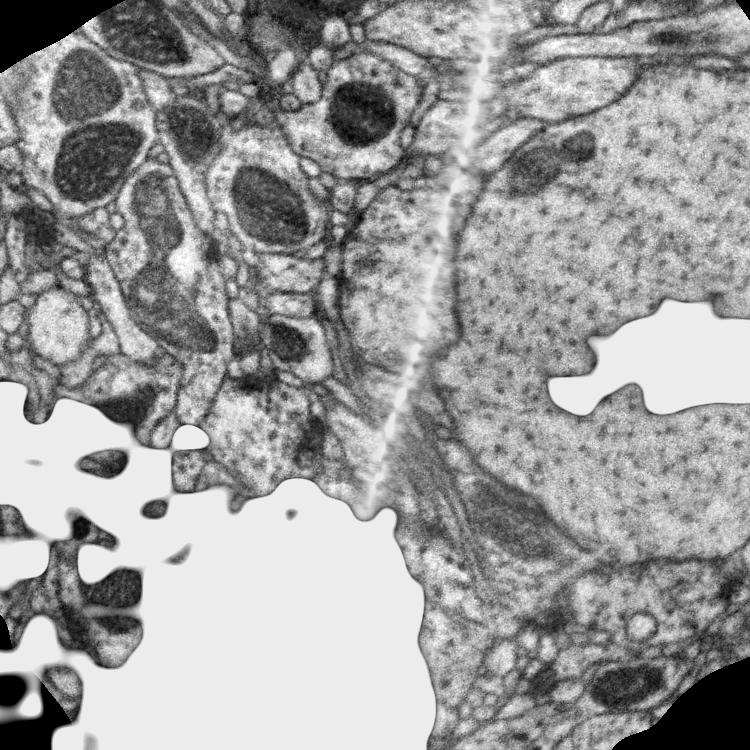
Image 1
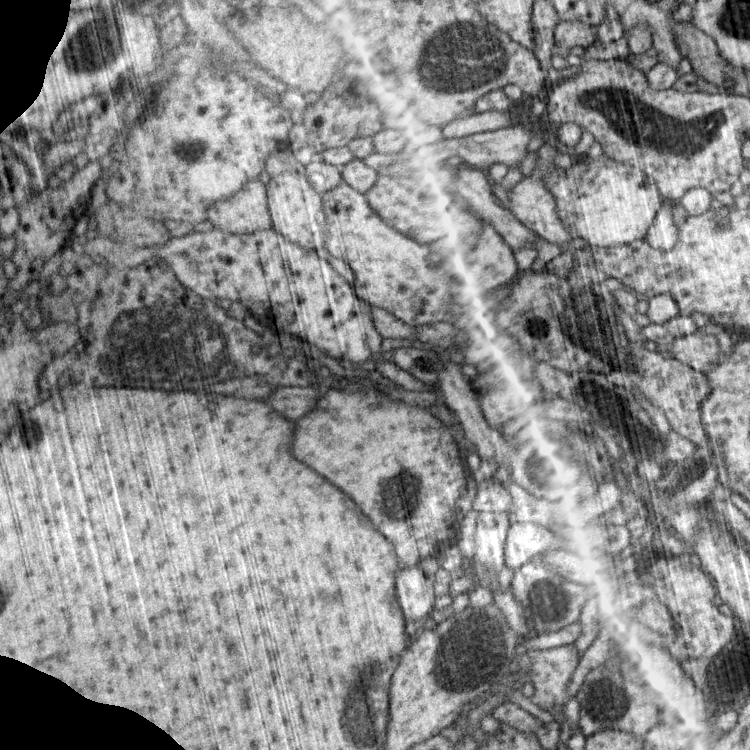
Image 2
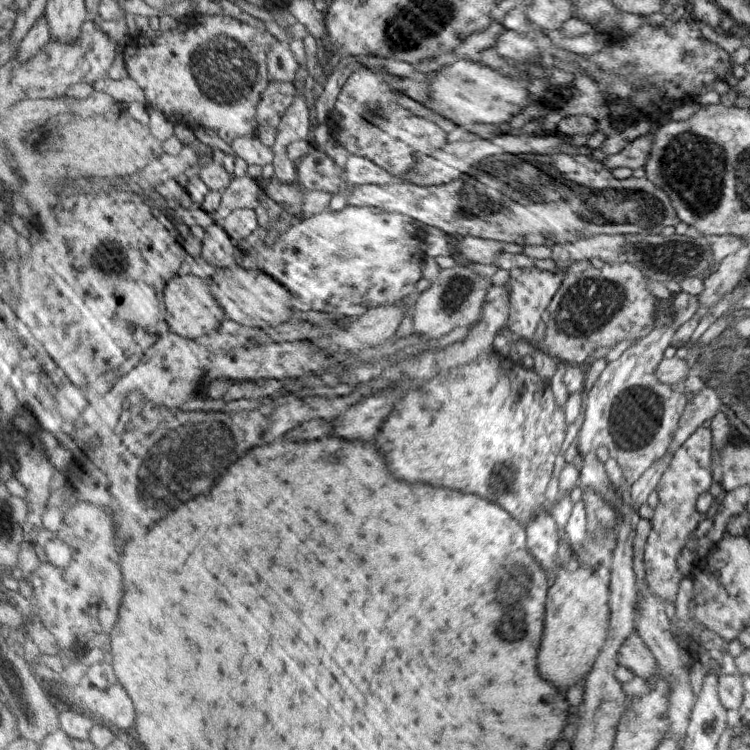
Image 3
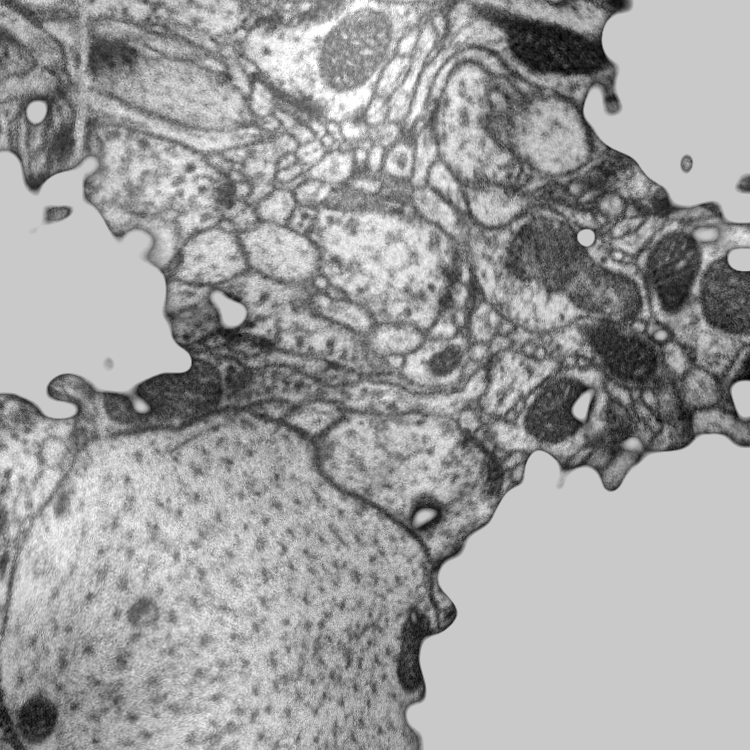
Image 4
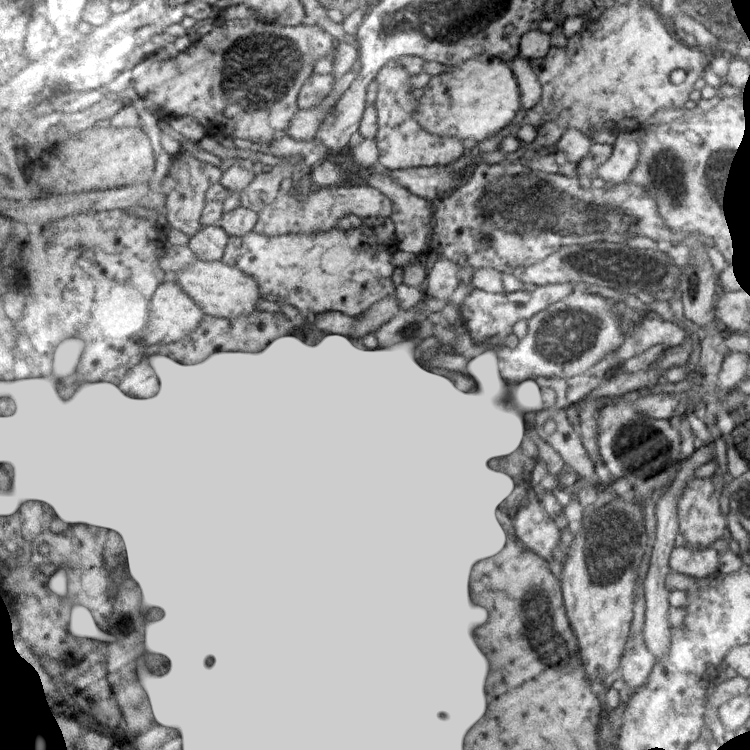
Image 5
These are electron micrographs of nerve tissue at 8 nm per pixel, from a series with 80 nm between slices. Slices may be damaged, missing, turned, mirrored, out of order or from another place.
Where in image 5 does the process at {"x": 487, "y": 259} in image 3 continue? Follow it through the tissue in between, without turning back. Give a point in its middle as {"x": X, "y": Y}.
{"x": 441, "y": 280}

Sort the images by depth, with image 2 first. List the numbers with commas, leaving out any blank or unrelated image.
2, 5, 4, 3, 1

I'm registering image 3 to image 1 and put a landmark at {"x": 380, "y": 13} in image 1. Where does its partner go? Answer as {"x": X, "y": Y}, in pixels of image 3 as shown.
{"x": 711, "y": 450}

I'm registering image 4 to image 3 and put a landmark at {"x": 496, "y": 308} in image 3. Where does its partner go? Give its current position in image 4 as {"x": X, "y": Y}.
{"x": 481, "y": 384}

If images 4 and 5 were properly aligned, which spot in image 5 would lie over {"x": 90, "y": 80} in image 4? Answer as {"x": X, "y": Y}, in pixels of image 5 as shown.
{"x": 28, "y": 188}

